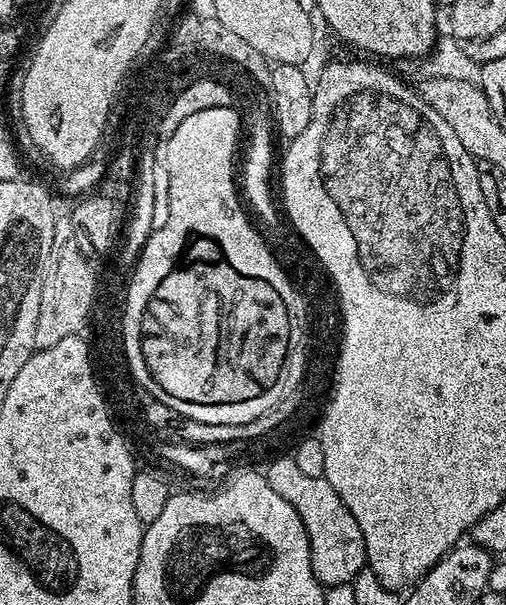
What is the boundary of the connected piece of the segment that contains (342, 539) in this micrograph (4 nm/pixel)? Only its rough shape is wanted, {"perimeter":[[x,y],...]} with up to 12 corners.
{"perimeter":[[288,460],[270,487],[298,511],[314,575],[329,587],[365,568],[358,519],[325,477]]}

